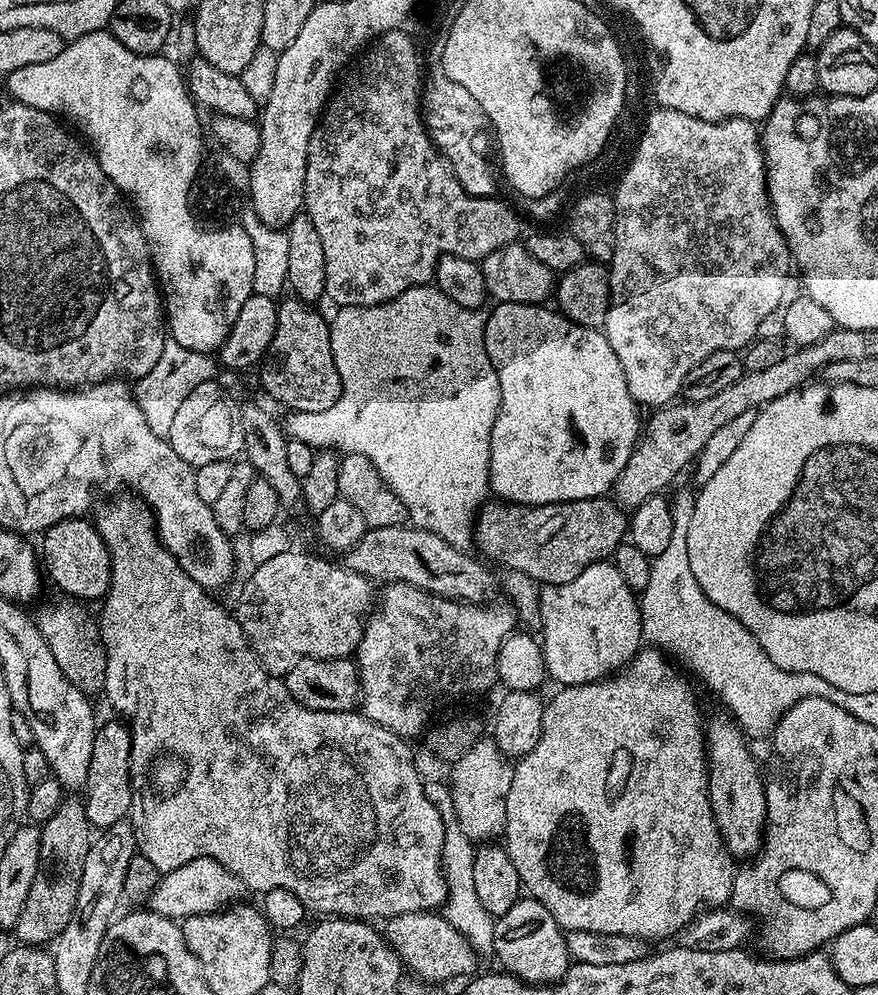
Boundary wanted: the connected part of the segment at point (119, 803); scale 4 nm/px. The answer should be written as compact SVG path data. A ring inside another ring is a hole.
M116 720L110 721L109 724L101 723L97 727L94 746L90 750L88 777L83 786L82 799L86 818L89 825L96 830L113 826L119 820L125 819L132 811L132 775L130 774L132 730L127 723Z

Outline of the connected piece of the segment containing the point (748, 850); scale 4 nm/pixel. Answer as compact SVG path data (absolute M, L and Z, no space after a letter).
M731 715L716 716L706 724L706 755L708 758L708 797L710 810L714 814L714 822L718 826L718 834L726 846L726 850L737 861L744 862L755 857L764 844L764 824L766 818L766 794L764 793L765 777L760 777L760 768L748 749L749 737L745 736L739 724Z

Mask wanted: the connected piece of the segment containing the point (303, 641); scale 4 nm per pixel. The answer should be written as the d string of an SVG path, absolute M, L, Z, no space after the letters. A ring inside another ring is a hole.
M289 550L274 554L270 562L262 562L251 569L248 581L240 592L240 601L234 607L236 621L248 639L248 645L256 652L260 665L271 676L283 678L298 662L306 658L338 660L348 658L356 651L358 642L364 636L364 621L374 608L373 581L350 570L343 563L331 564L320 556L308 552Z

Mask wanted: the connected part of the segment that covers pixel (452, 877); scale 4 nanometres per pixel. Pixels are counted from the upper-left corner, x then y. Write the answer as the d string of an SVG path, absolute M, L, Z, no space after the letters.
M428 780L424 786L426 798L431 804L440 809L442 826L444 827L444 841L442 842L441 868L444 870L444 881L448 884L448 899L442 905L442 915L470 942L470 946L477 954L492 952L494 946L494 926L496 920L482 906L478 893L474 891L474 854L477 845L470 838L466 838L466 830L462 830L462 822L458 822L458 814L454 812L452 790L447 783L440 780Z

